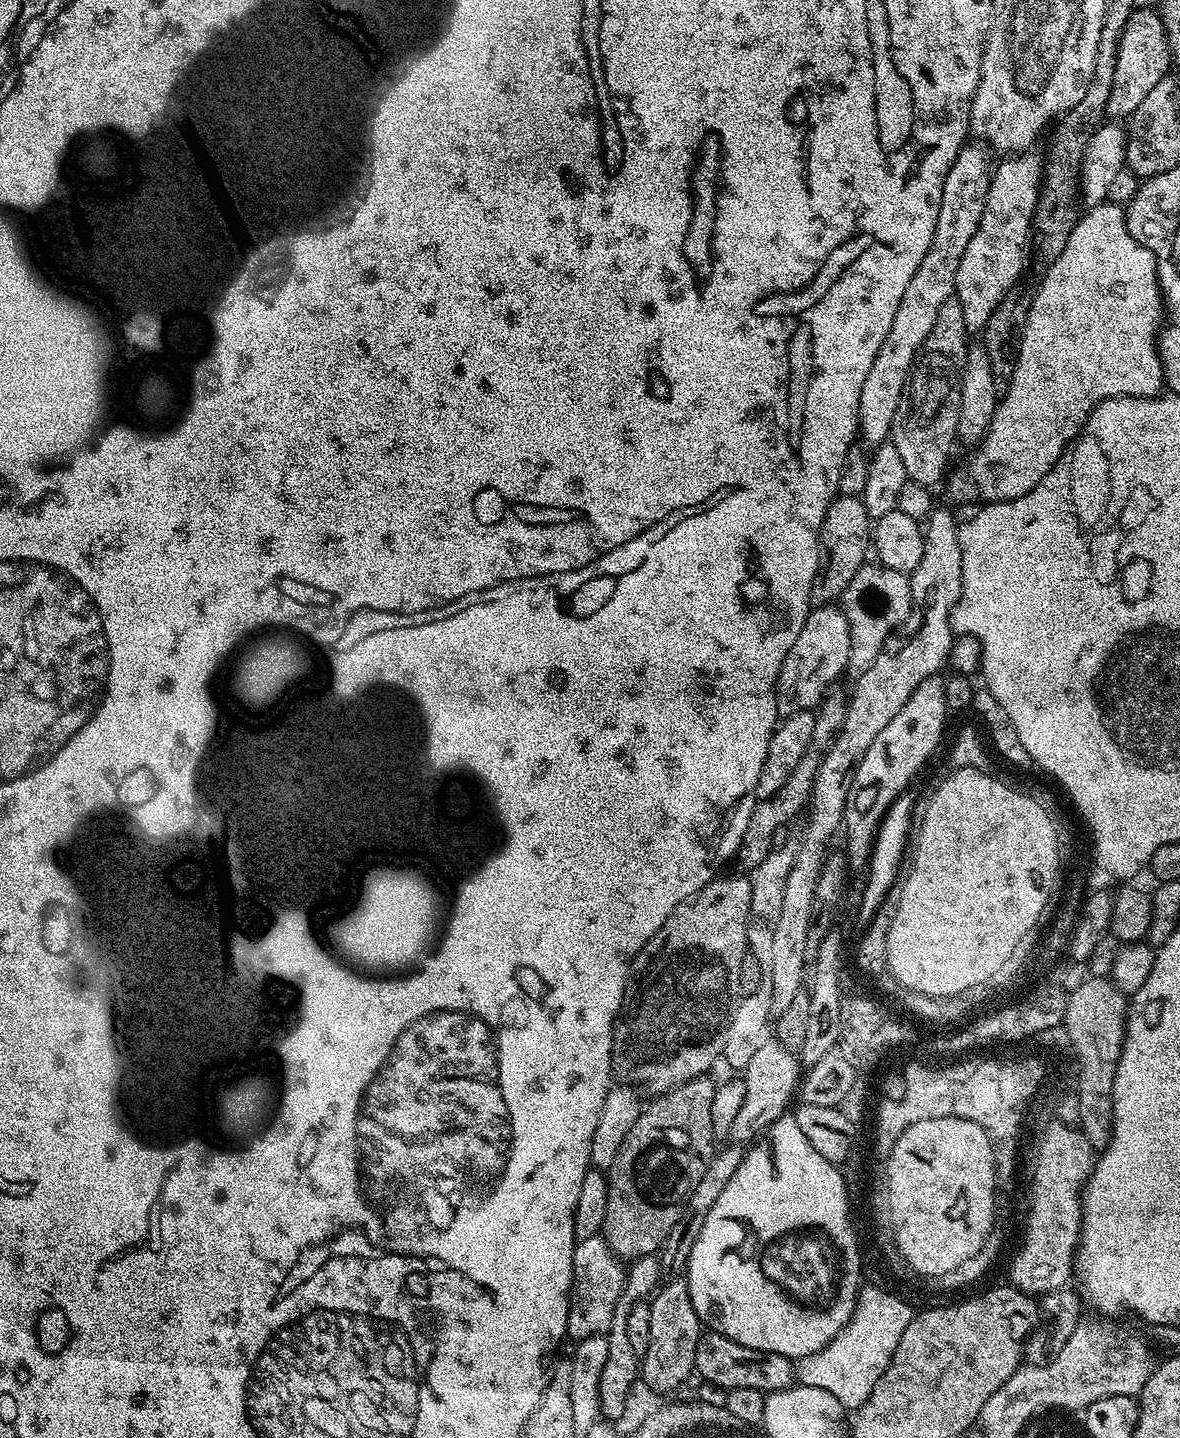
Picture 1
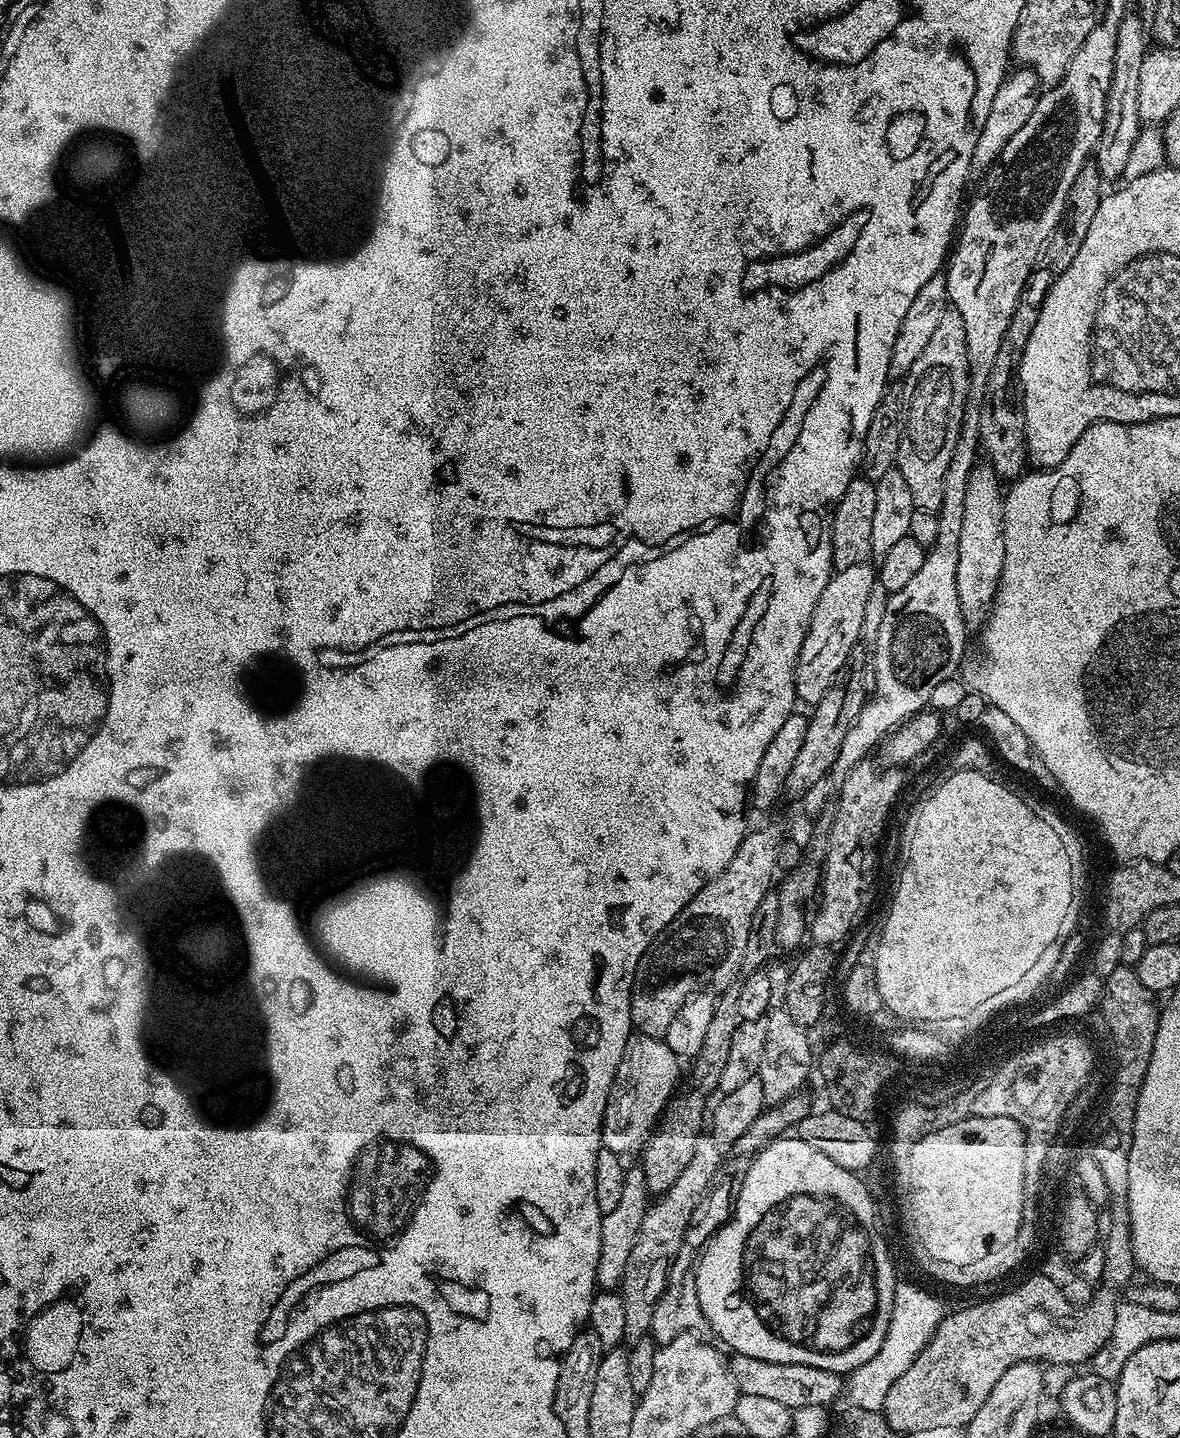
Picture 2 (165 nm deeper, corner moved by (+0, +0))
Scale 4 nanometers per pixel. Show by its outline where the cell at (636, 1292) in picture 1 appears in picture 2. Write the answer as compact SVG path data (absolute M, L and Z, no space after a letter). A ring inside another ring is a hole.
M711 1135L698 1136L693 1157L686 1164L677 1181L670 1186L670 1190L661 1193L661 1196L655 1199L652 1205L649 1205L647 1214L643 1216L618 1289L624 1304L624 1340L627 1343L635 1343L641 1336L649 1335L652 1329L654 1306L664 1293L669 1268L673 1264L674 1258L677 1257L678 1250L686 1242L686 1230L694 1212L705 1200L710 1188L710 1181L718 1172L722 1162L721 1153L723 1154L721 1146Z

